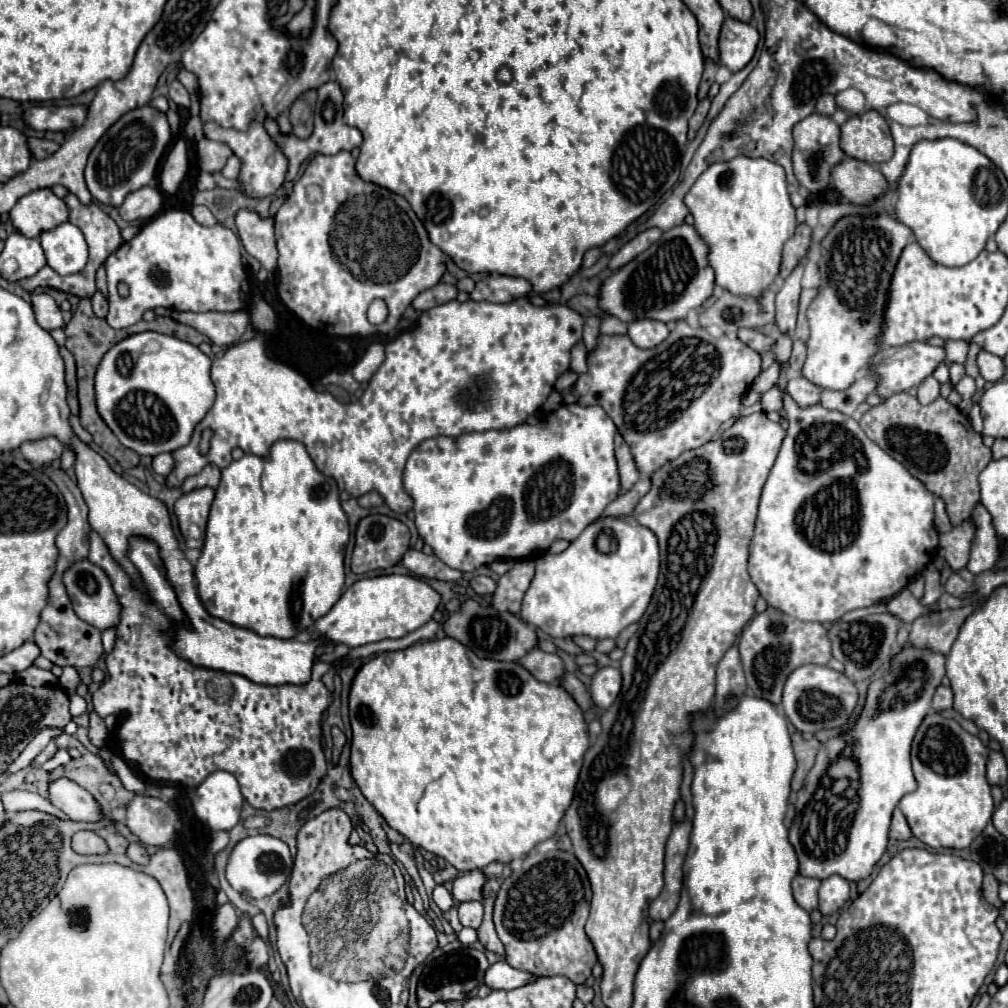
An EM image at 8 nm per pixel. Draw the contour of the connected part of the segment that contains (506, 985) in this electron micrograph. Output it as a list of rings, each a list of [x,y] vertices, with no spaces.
[[[498,961],[492,967],[488,967],[488,971],[484,975],[484,983],[490,989],[518,989],[532,981],[536,981],[536,975],[508,967],[508,963],[504,963],[504,961]]]

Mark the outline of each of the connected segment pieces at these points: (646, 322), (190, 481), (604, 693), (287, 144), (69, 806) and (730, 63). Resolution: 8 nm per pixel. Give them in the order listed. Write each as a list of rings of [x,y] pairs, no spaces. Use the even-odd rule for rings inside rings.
[[[636,319],[628,323],[628,337],[632,339],[632,343],[636,343],[636,347],[642,349],[656,347],[668,337],[668,333],[668,325],[654,319]]]
[[[206,465],[200,473],[188,477],[182,483],[182,491],[188,493],[188,491],[198,489],[198,487],[212,487],[212,489],[216,489],[218,483],[220,483],[220,469],[216,465]]]
[[[600,667],[590,683],[590,697],[594,705],[600,709],[608,709],[618,693],[620,693],[620,671],[614,667]]]
[[[326,83],[318,89],[318,101],[316,101],[316,121],[314,121],[314,133],[308,137],[308,139],[302,139],[298,141],[298,145],[292,145],[292,141],[284,141],[284,147],[282,151],[286,153],[288,161],[290,161],[290,171],[288,171],[288,183],[284,187],[284,195],[288,197],[292,193],[292,183],[296,181],[296,175],[298,175],[298,167],[300,163],[310,157],[310,155],[316,155],[316,153],[322,153],[322,155],[336,155],[338,151],[342,149],[354,149],[354,147],[360,147],[362,143],[362,133],[358,129],[352,129],[344,123],[342,119],[342,91],[338,87],[338,83]]]
[[[58,779],[50,785],[50,801],[62,809],[72,821],[86,821],[86,823],[98,823],[98,821],[110,821],[112,827],[116,827],[116,821],[102,811],[98,801],[84,791],[80,785]]]
[[[732,17],[724,19],[718,41],[718,57],[722,65],[726,65],[732,73],[740,71],[752,59],[756,45],[758,45],[756,27]]]

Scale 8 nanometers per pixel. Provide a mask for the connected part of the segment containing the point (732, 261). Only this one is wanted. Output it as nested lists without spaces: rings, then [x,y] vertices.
[[[738,155],[726,163],[710,165],[686,195],[686,205],[694,215],[694,227],[700,237],[710,245],[708,261],[716,271],[716,285],[734,295],[760,295],[776,277],[782,259],[782,245],[794,235],[796,215],[786,191],[784,169],[768,159],[752,159]]]

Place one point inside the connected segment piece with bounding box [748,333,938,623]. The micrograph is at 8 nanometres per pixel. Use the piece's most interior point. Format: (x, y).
(841, 526)

